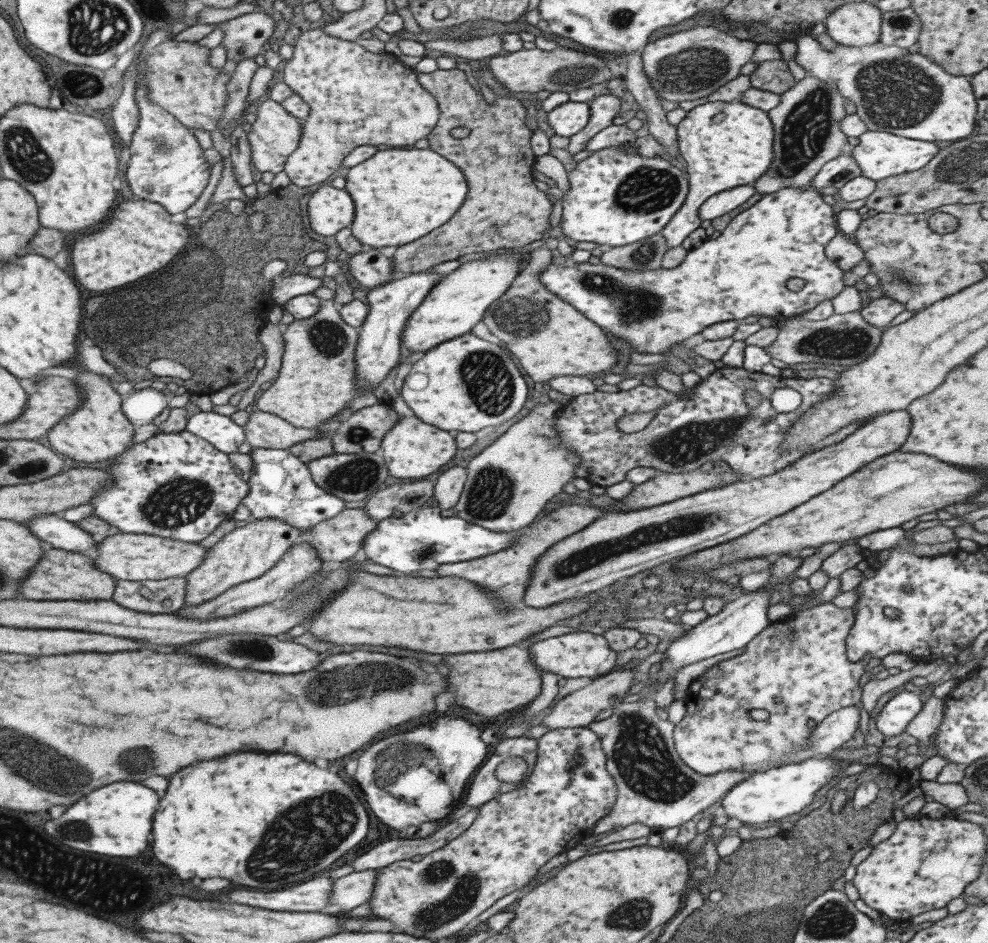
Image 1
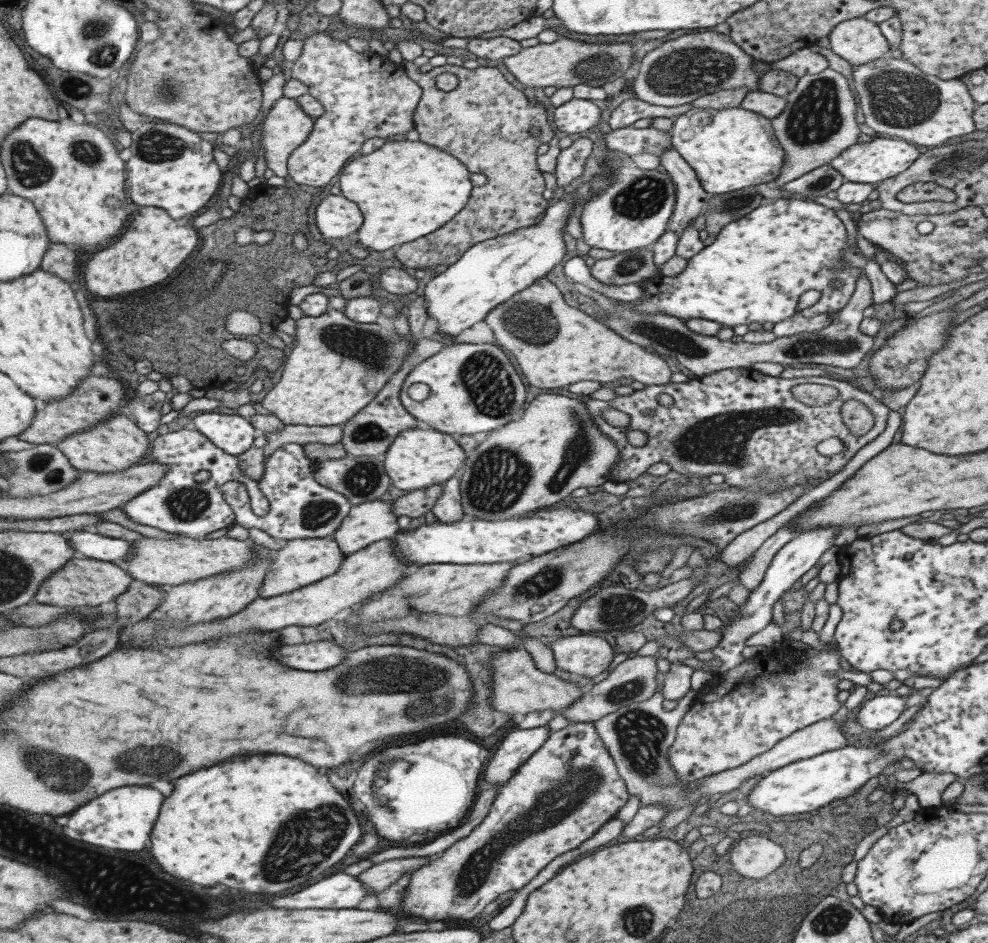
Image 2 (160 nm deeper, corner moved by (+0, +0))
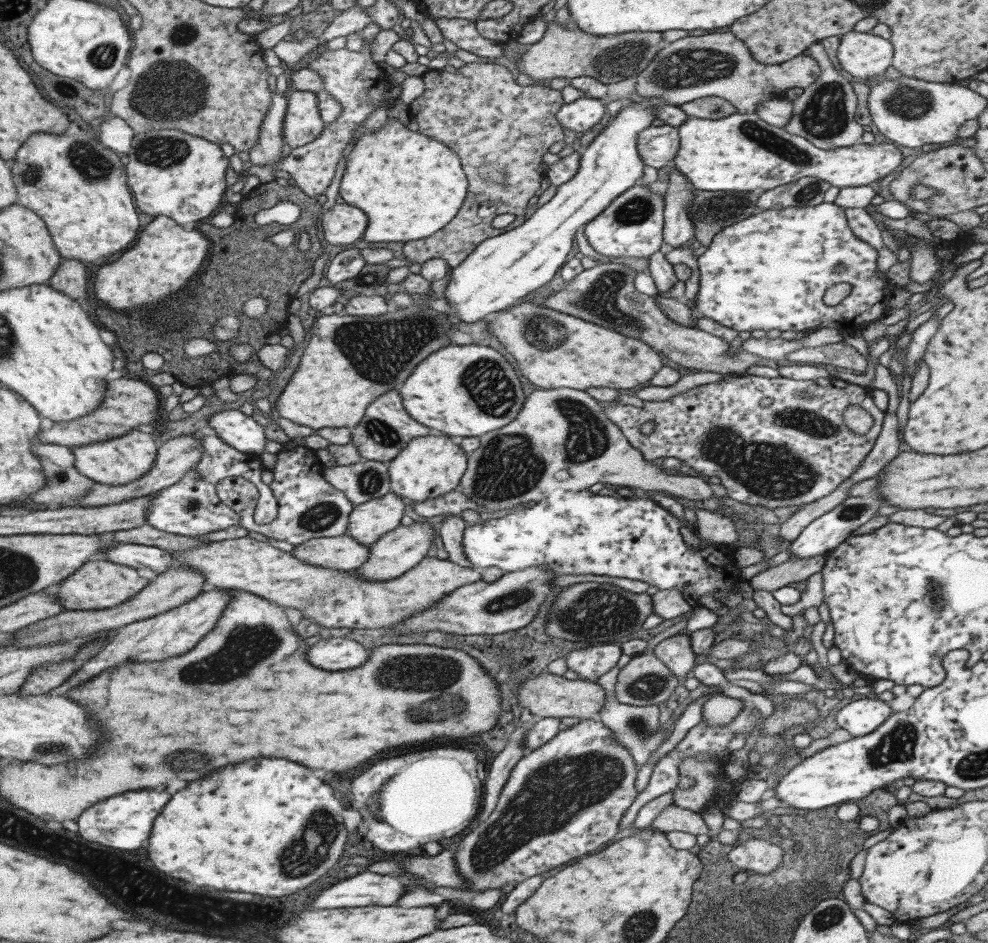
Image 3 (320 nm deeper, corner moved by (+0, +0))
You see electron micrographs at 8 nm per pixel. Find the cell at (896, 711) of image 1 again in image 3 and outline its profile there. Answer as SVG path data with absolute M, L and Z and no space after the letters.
M853 700L837 713L832 714L831 723L845 729L852 737L859 737L881 726L891 716L891 708L879 700Z

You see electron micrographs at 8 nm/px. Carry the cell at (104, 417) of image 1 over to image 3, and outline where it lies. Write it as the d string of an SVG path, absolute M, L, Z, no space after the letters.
M139 429L130 430L125 436L112 438L103 442L85 444L72 447L76 456L74 466L77 470L95 480L95 482L110 484L111 486L123 486L141 478L152 468L155 458L155 444L149 433L143 434Z

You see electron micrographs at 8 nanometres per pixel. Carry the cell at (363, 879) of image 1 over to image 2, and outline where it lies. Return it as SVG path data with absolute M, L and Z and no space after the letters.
M429 857L392 858L372 865L355 877L368 890L368 894L377 894L399 880L404 874L413 874L428 860Z

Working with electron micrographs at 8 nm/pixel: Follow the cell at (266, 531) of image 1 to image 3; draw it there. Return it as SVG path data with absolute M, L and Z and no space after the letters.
M224 589L224 591L202 590L185 604L181 603L167 612L121 627L118 629L117 636L107 644L103 651L83 663L76 670L76 673L72 674L61 686L51 690L49 692L51 697L53 695L67 697L68 692L72 692L72 688L86 684L86 682L100 676L102 672L126 662L153 662L189 653L197 642L213 628L216 620L221 616L221 611L229 600L227 591L230 589Z

